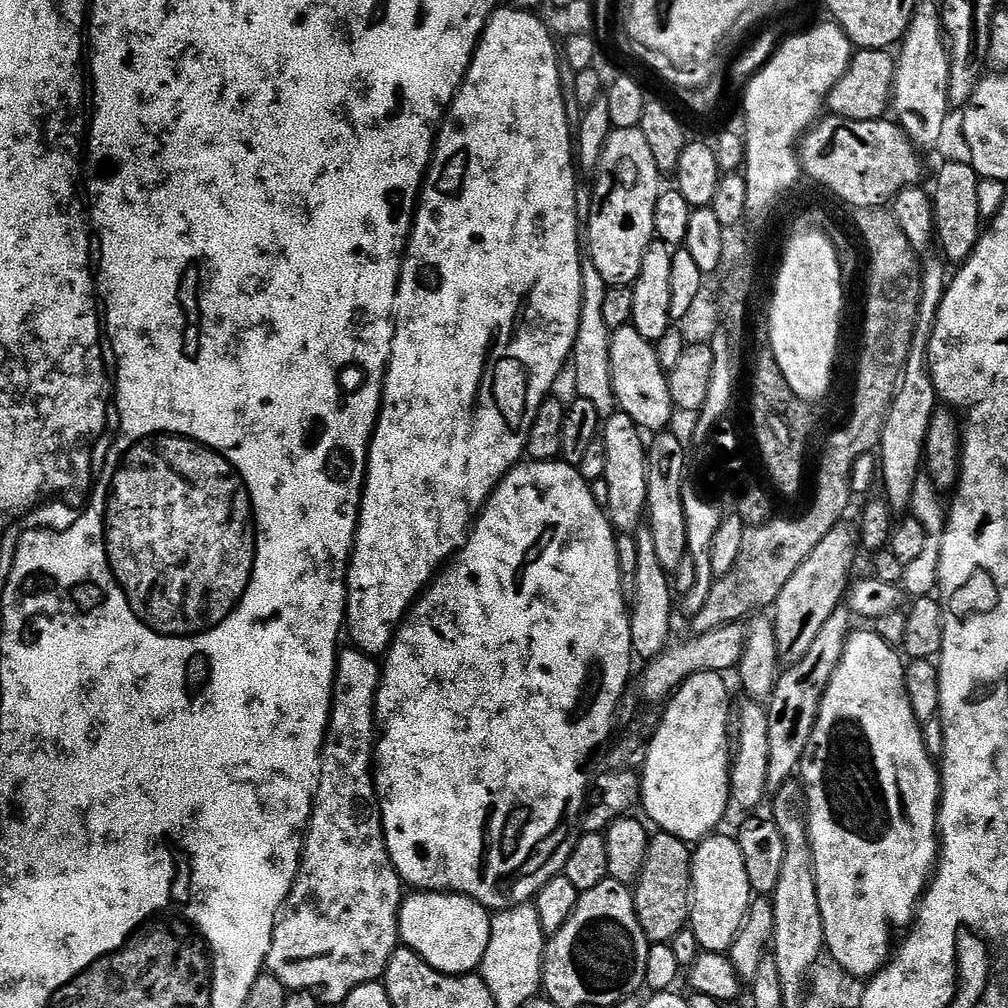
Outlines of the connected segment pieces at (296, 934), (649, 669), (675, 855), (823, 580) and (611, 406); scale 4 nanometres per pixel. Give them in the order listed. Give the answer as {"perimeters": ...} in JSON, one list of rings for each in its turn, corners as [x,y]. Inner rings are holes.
{"perimeters":[[[[355,646],[341,651],[336,657],[336,677],[332,683],[332,713],[328,715],[328,731],[324,733],[324,745],[320,751],[320,770],[316,781],[316,790],[312,801],[312,819],[302,840],[300,854],[300,869],[296,871],[296,881],[284,906],[280,909],[279,917],[272,931],[272,941],[266,961],[266,968],[271,975],[276,976],[284,984],[285,989],[293,992],[310,992],[321,1005],[343,1005],[344,1000],[363,984],[379,981],[384,975],[384,967],[392,957],[392,951],[398,946],[400,934],[400,906],[402,903],[402,881],[392,860],[388,857],[388,850],[384,846],[384,826],[380,823],[380,810],[374,803],[376,800],[376,786],[374,783],[374,709],[376,707],[376,691],[380,688],[381,665],[376,664],[371,655],[361,652]]],[[[739,623],[728,624],[725,628],[715,628],[709,632],[689,635],[689,640],[681,644],[673,643],[671,646],[659,652],[643,665],[644,673],[640,676],[640,692],[638,696],[641,701],[648,704],[663,705],[671,697],[672,693],[694,674],[703,672],[718,672],[728,674],[740,663],[746,644],[746,634],[740,630]]],[[[657,831],[649,839],[644,865],[634,881],[632,902],[639,931],[645,932],[652,944],[671,942],[689,923],[691,862],[689,845],[669,832]]],[[[837,530],[826,534],[814,550],[794,570],[790,582],[782,586],[782,594],[778,594],[774,605],[776,612],[776,659],[781,665],[791,666],[804,657],[806,650],[810,650],[810,642],[818,638],[818,630],[826,626],[826,618],[834,614],[841,607],[845,599],[847,586],[850,582],[850,573],[854,568],[854,536],[843,530]]],[[[590,258],[581,259],[580,286],[582,289],[580,327],[576,329],[576,347],[574,349],[574,364],[576,360],[575,395],[581,400],[591,402],[601,418],[607,418],[617,411],[618,405],[612,385],[612,367],[608,357],[610,329],[606,326],[606,321],[602,319],[602,302],[606,285],[602,276],[594,270],[594,262]]]]}

